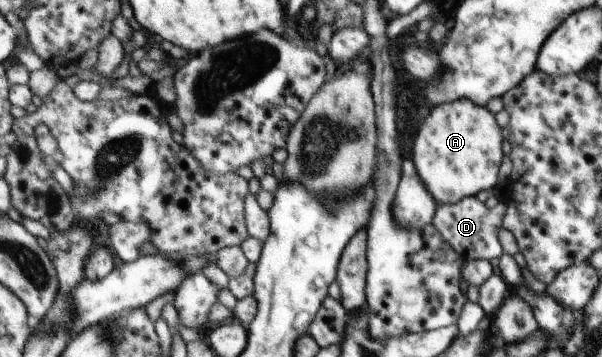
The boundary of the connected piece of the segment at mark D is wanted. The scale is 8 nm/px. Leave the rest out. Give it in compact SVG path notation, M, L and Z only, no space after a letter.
M475 196L464 197L462 201L450 204L441 204L435 210L435 218L432 224L439 230L442 238L459 251L465 260L494 260L500 258L503 253L502 245L499 241L498 228L500 228L503 216L507 212L507 204L504 201L494 208L488 208Z

